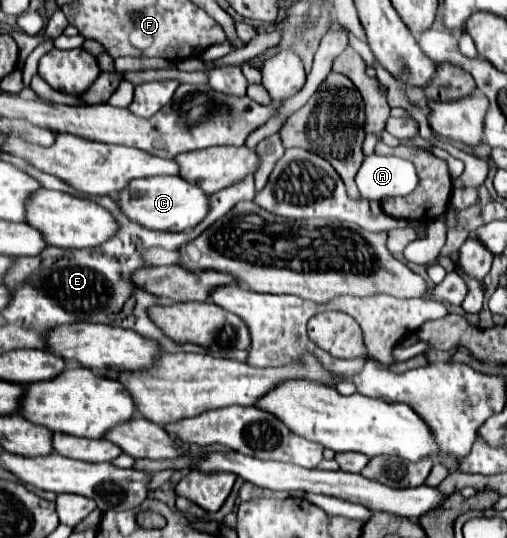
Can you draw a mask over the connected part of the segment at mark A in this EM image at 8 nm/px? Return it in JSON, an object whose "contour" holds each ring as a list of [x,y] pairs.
{"contour":[[[368,155],[356,175],[360,195],[370,201],[408,195],[418,187],[418,173],[412,161],[394,155]]]}

